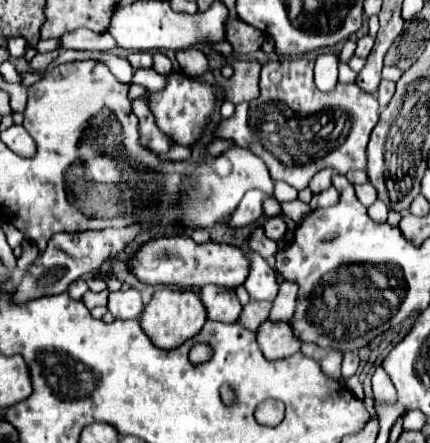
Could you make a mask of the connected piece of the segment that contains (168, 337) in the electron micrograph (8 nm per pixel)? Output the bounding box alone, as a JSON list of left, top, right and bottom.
[138,288,206,350]

